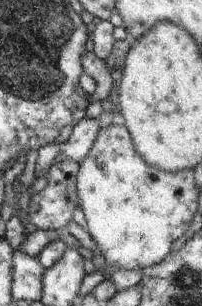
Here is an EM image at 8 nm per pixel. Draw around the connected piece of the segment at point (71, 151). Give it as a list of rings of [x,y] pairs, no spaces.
[[[83,117],[73,126],[70,138],[63,144],[61,152],[79,165],[89,153],[100,129],[98,119]]]

